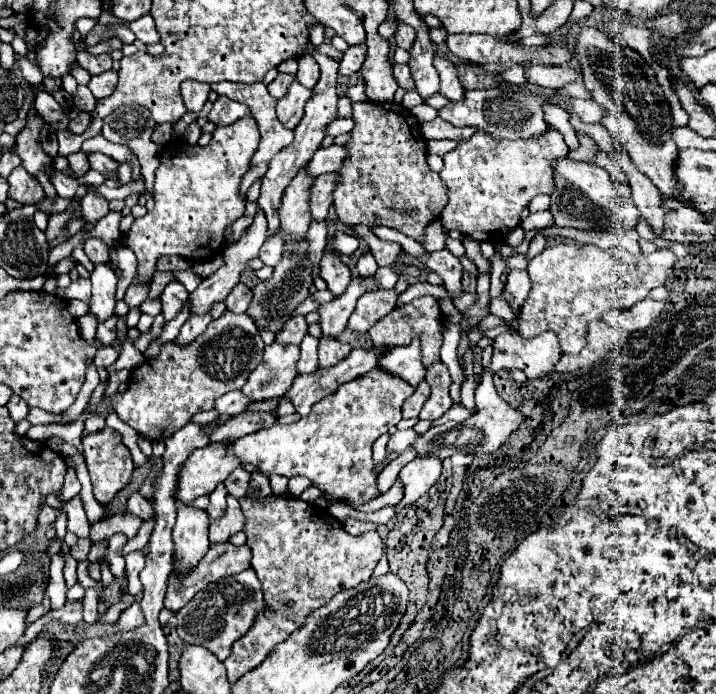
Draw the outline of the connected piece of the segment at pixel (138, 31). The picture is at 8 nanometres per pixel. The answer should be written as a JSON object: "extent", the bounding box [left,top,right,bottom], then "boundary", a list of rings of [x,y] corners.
{"extent":[126,15,160,45],"boundary":[[[144,15],[144,17],[140,17],[140,19],[132,21],[132,23],[126,23],[126,25],[134,31],[136,39],[140,39],[144,45],[150,45],[150,43],[158,43],[160,41],[160,35],[158,35],[158,31],[154,27],[152,15]]]}

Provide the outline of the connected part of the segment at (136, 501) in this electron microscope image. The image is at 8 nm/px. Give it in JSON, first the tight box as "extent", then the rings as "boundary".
{"extent":[126,493,154,521],"boundary":[[[134,493],[130,499],[128,499],[128,507],[126,507],[132,515],[140,517],[142,521],[148,521],[154,517],[154,511],[150,507],[150,503],[140,495],[140,493]]]}

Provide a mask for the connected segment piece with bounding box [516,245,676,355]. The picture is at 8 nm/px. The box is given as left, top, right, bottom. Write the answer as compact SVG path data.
M582 245L548 247L528 265L532 287L518 311L516 333L528 339L544 331L554 331L562 355L576 355L586 347L584 337L590 321L602 319L608 311L622 311L646 299L654 287L666 285L674 273L674 263L676 255L668 247L650 255L630 255L622 247L600 249L592 245L592 253Z

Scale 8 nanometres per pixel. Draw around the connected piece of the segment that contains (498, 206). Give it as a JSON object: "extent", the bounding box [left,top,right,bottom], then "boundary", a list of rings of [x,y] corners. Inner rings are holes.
{"extent":[440,127,568,241],"boundary":[[[552,127],[546,135],[528,141],[494,141],[490,135],[476,131],[472,139],[458,143],[454,151],[444,155],[440,177],[448,185],[448,205],[440,215],[442,225],[476,241],[504,241],[520,225],[520,213],[530,199],[554,191],[554,163],[564,155],[568,155],[564,137]]]}

